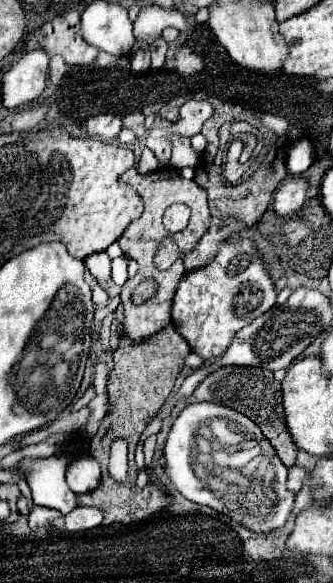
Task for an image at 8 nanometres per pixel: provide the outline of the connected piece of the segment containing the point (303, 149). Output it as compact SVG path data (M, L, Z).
M300 137L286 149L286 169L290 175L302 175L314 163L314 149L306 137Z

